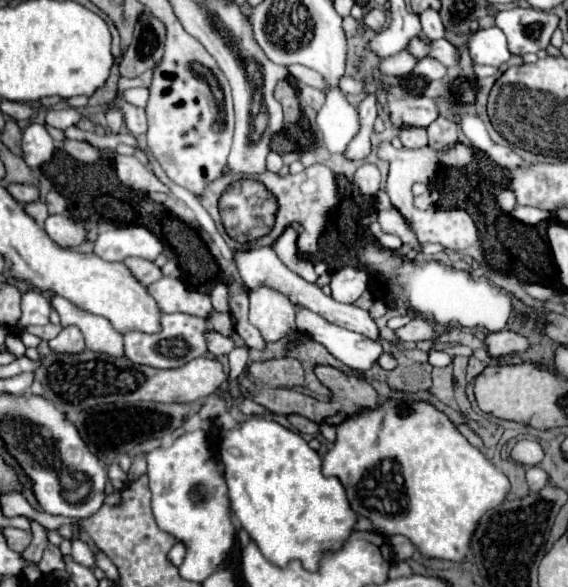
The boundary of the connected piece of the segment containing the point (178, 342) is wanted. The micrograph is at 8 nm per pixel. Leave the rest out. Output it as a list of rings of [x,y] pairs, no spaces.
[[[178,312],[162,314],[160,326],[162,328],[156,334],[144,334],[144,332],[124,334],[124,354],[134,364],[146,364],[146,366],[154,366],[154,368],[178,368],[178,366],[202,356],[208,350],[206,340],[204,340],[206,330],[216,330],[224,336],[230,336],[230,332],[234,330],[230,314],[222,314],[222,312],[212,312],[212,316],[208,320],[188,316],[188,314],[178,314]]]

